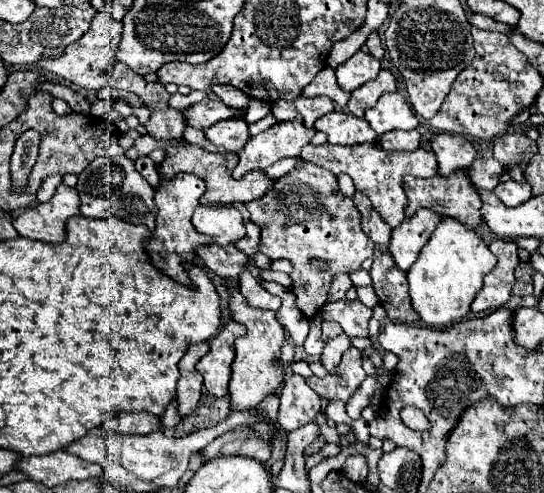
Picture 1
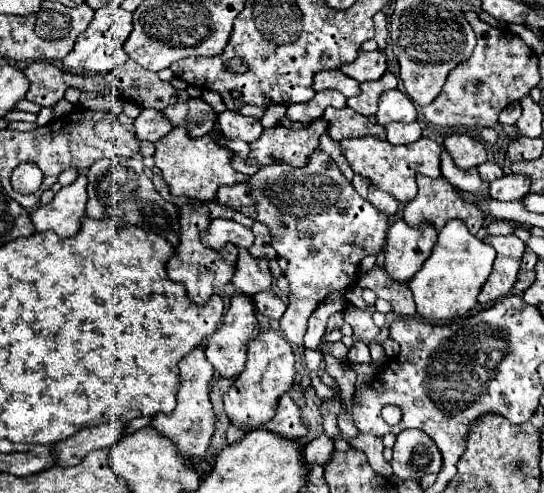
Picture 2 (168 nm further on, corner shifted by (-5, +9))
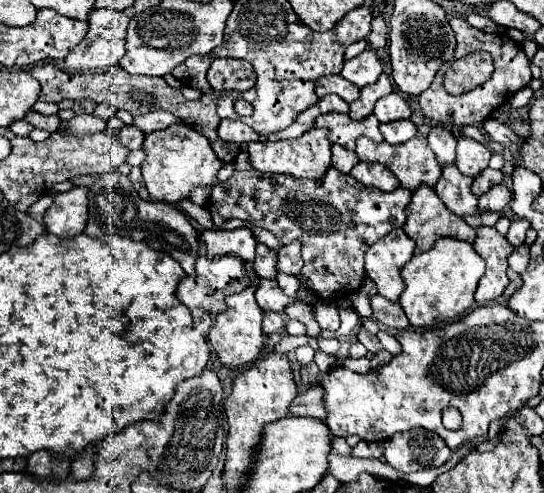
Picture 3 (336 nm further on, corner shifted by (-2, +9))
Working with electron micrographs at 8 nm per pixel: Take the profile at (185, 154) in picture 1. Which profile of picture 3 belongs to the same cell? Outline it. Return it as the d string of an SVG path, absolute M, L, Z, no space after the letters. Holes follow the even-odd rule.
M186 124L146 134L142 148L146 152L146 160L142 162L142 178L152 200L178 204L186 200L194 188L212 188L220 182L218 170L222 168L222 160L210 148L208 138Z

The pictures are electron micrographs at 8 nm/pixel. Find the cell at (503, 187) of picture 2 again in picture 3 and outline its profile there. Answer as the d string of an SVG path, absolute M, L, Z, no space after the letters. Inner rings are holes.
M502 182L492 186L486 194L482 194L478 206L488 212L502 212L510 204L510 200L512 200L512 190L508 188L508 184Z

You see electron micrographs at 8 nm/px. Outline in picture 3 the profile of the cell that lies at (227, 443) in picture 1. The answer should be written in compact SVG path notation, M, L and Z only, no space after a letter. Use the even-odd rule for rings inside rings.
M312 386L306 392L300 392L292 400L288 410L290 410L292 416L310 416L310 418L324 420L326 412L324 412L324 406L322 406L322 390L318 386Z

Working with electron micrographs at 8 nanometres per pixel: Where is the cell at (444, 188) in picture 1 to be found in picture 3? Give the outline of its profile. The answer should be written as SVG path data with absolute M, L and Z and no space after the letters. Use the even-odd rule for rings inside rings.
M420 184L414 194L412 194L412 200L410 200L410 206L406 210L406 224L402 226L404 232L416 242L416 254L420 252L426 252L434 246L434 242L442 236L454 236L454 238L460 238L460 240L466 240L466 242L472 242L474 240L474 228L468 226L460 216L454 216L440 200L440 196L434 192L434 188L426 186L426 184Z

